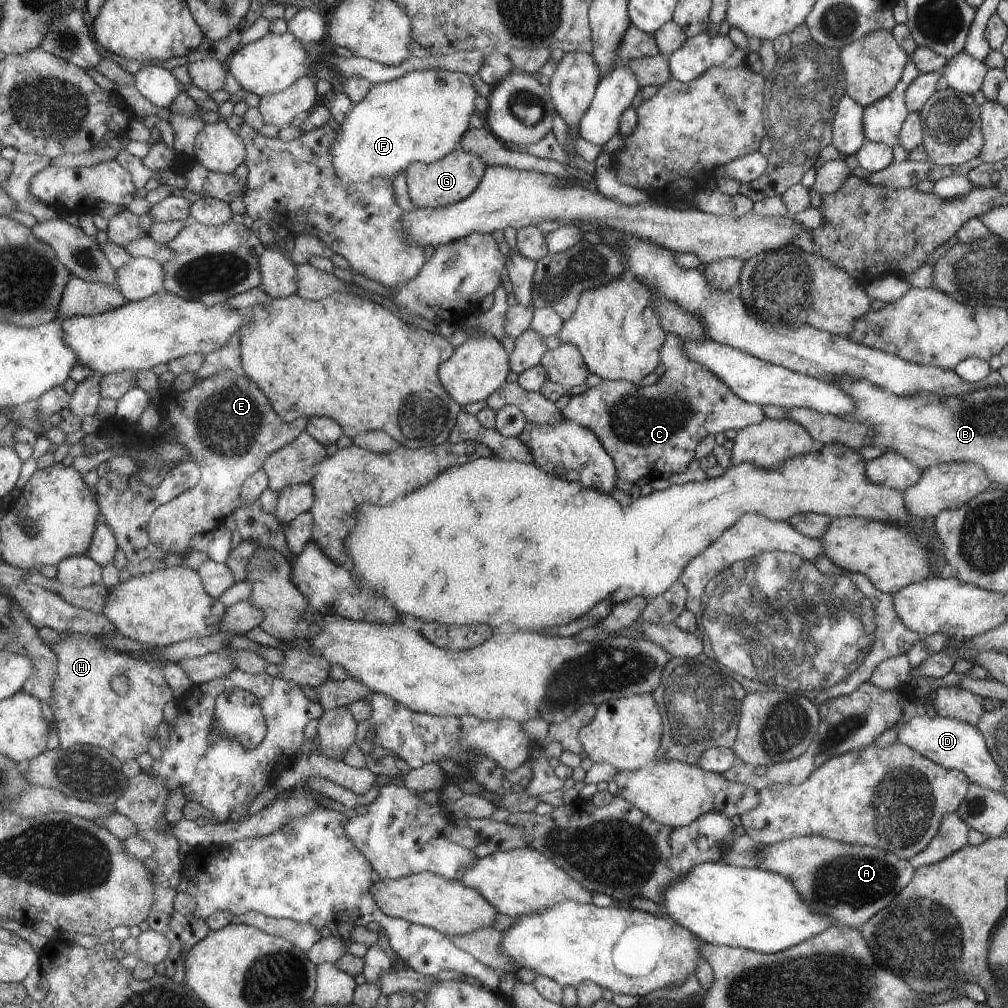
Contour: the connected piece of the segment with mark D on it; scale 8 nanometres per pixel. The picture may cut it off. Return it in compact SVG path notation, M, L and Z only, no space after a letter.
M938 714L933 719L926 716L912 717L911 720L899 727L896 742L908 745L931 761L944 765L944 768L963 772L969 776L972 783L1004 793L1003 790L1007 786L1006 774L1000 765L996 764L995 757L987 747L986 737L976 725L940 717Z

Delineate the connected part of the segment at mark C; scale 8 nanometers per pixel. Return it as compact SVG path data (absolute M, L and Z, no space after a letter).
M668 333L666 342L659 352L665 368L664 374L655 384L641 387L640 384L633 385L626 381L604 379L586 392L570 396L568 405L561 410L566 421L584 425L599 437L603 447L615 461L618 476L622 480L634 483L650 472L658 472L658 474L686 472L686 466L694 458L694 448L706 434L717 435L730 428L739 431L741 428L764 420L764 410L758 404L742 400L711 369L693 361L683 351L684 343L682 337Z

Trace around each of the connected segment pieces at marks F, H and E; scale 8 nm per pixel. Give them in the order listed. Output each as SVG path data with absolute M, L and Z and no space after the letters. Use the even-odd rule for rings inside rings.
M422 69L413 70L412 72L404 74L404 76L384 81L378 84L373 84L373 87L368 94L358 103L354 105L351 112L347 114L347 118L340 125L340 129L335 131L336 138L333 139L331 144L331 155L334 157L335 173L346 184L350 183L363 183L368 182L370 179L385 178L392 180L394 176L401 170L406 170L410 164L420 161L421 163L433 163L440 160L443 156L451 153L454 148L458 147L459 140L463 138L463 135L470 130L471 116L475 114L476 109L474 102L478 98L478 93L474 87L474 76L470 76L461 72L450 72L444 69Z
M63 633L61 640L54 648L59 654L59 671L55 682L55 696L51 704L57 720L62 720L64 724L61 730L76 730L78 734L64 734L60 731L61 747L69 750L77 744L104 747L115 753L122 761L136 760L144 754L150 746L150 740L158 736L158 726L164 721L164 706L169 700L177 700L174 689L166 681L162 673L163 663L160 661L144 662L140 659L115 651L107 647L100 639L100 636L92 633ZM118 674L126 674L132 680L132 690L128 695L118 694L112 686L112 679Z
M228 369L218 371L207 379L201 379L199 384L193 385L186 392L168 392L163 396L160 410L164 410L167 418L160 420L159 426L152 432L141 428L136 423L128 423L117 416L107 422L101 431L95 434L86 434L82 439L92 452L106 450L106 448L118 450L119 455L130 456L132 445L142 447L144 450L153 450L160 447L162 442L178 442L188 448L189 454L186 459L196 461L201 470L201 477L194 488L176 496L160 505L149 520L149 537L156 546L165 553L183 553L190 547L190 542L194 536L203 532L210 532L217 529L224 520L232 515L233 512L241 506L240 494L244 482L256 471L263 468L263 464L276 451L283 446L291 443L298 435L302 434L307 428L309 417L303 416L294 419L289 423L282 420L279 413L273 408L267 394L252 380L246 377L244 373L238 373L235 370Z

